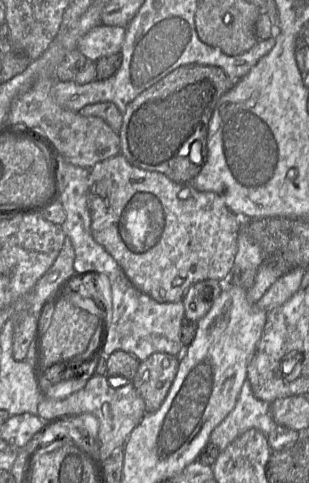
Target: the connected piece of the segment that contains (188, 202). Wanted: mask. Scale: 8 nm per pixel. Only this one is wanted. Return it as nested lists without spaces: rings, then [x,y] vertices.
[[[122,154],[101,161],[89,171],[88,207],[91,215],[91,231],[94,240],[101,245],[119,264],[127,278],[140,292],[159,303],[180,302],[189,287],[204,280],[227,281],[232,272],[238,236],[242,220],[228,209],[221,198],[213,192],[198,191],[190,184],[178,184],[159,172],[146,171],[130,164]]]

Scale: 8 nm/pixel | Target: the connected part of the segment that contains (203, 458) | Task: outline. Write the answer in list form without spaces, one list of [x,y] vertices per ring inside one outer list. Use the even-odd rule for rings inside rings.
[[[246,380],[241,388],[235,407],[216,426],[197,460],[204,465],[213,465],[219,454],[237,437],[249,429],[258,429],[267,435],[276,428],[271,416],[270,403],[257,398]]]

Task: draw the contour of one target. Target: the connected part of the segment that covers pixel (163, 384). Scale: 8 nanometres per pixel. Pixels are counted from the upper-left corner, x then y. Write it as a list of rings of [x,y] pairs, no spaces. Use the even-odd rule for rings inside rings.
[[[154,353],[140,362],[131,380],[145,402],[146,414],[157,411],[167,395],[179,366],[179,359],[166,353]]]

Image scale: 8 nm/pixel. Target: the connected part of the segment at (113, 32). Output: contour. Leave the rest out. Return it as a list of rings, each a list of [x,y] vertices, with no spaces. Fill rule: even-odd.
[[[100,24],[79,40],[77,50],[94,62],[104,56],[121,53],[125,30],[124,27]]]

